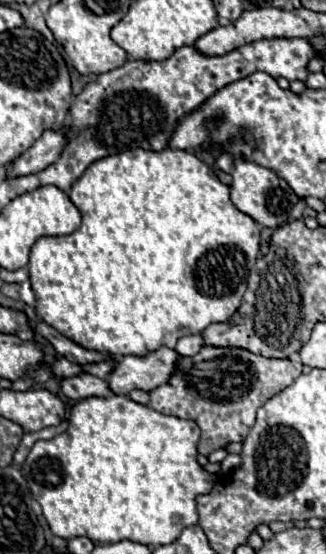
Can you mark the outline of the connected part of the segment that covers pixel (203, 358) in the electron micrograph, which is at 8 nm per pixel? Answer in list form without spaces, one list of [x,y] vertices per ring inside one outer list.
[[[203,347],[195,357],[181,357],[167,385],[149,391],[149,407],[163,415],[191,419],[201,429],[199,453],[209,455],[233,441],[243,441],[255,423],[255,411],[301,375],[301,363],[267,359],[245,349]]]

